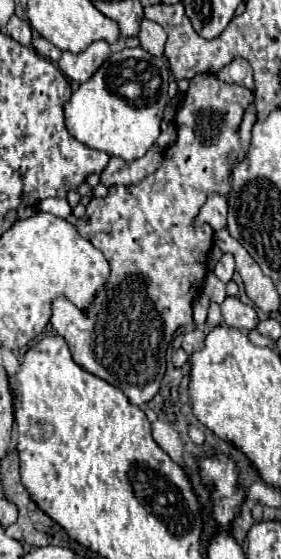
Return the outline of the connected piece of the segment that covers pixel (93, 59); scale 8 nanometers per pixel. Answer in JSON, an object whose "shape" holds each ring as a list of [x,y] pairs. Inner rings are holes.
{"shape":[[[105,40],[93,42],[85,52],[81,54],[73,54],[73,52],[63,52],[63,56],[59,58],[59,68],[61,72],[69,78],[75,80],[79,84],[87,82],[97,68],[111,56],[111,48]]]}

